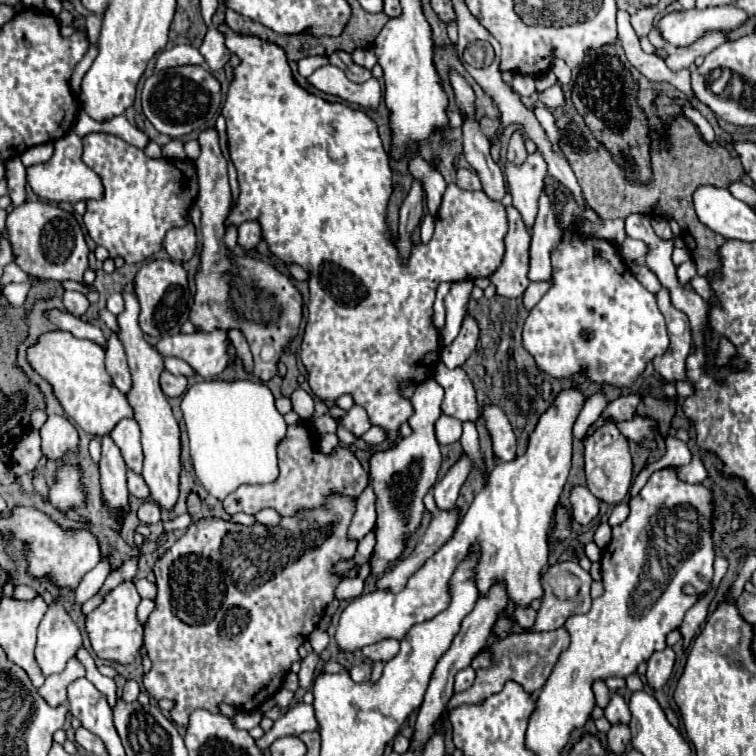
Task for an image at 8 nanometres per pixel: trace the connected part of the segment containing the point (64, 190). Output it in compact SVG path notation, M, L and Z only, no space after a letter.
M68 132L64 138L54 142L54 156L48 162L26 168L26 178L36 196L52 202L74 204L88 198L102 198L104 192L100 176L82 162L82 140L74 132Z

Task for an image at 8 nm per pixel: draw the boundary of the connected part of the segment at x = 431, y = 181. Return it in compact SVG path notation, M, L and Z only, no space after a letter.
M420 156L412 158L410 172L412 172L414 178L418 178L422 182L422 188L426 192L426 208L432 216L436 216L436 212L440 208L440 202L442 202L442 196L444 196L444 190L446 190L444 178L440 176L438 170L430 168Z

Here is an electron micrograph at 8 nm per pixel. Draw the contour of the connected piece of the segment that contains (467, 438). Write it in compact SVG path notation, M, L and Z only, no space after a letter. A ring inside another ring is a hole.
M464 420L464 422L462 422L462 428L464 428L464 434L462 434L462 438L460 438L462 448L470 454L470 458L472 458L474 464L478 464L480 468L484 468L484 464L482 464L482 454L480 454L480 446L478 446L476 426L474 426L470 420Z

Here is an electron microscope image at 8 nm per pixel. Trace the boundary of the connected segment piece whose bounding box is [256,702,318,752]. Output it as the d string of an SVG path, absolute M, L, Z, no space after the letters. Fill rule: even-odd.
M298 702L298 704L290 706L288 712L282 718L278 718L274 722L274 726L268 732L264 732L262 738L256 740L256 746L262 752L266 752L276 738L300 736L300 734L312 732L316 728L318 728L318 722L316 722L316 716L314 716L314 708L304 704L304 702Z

